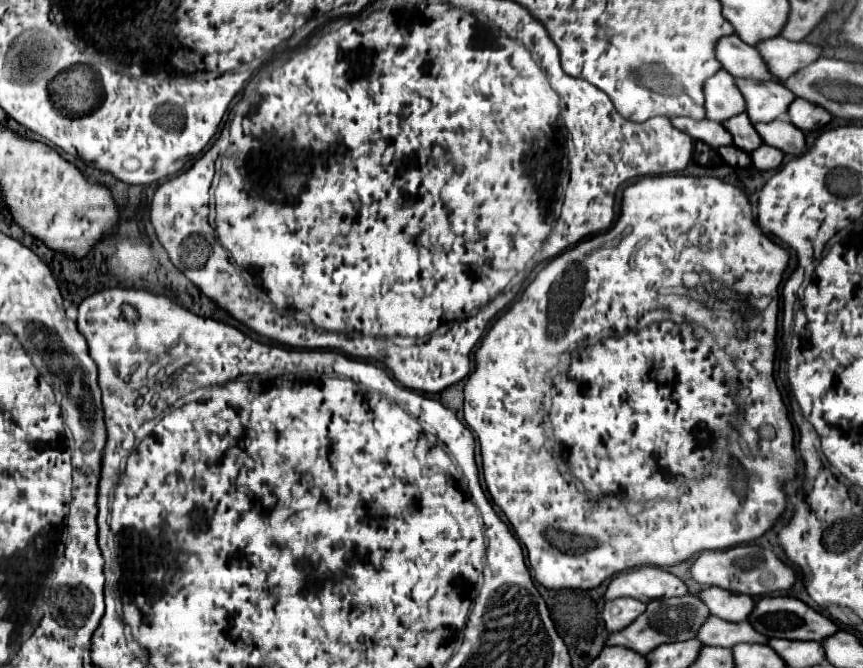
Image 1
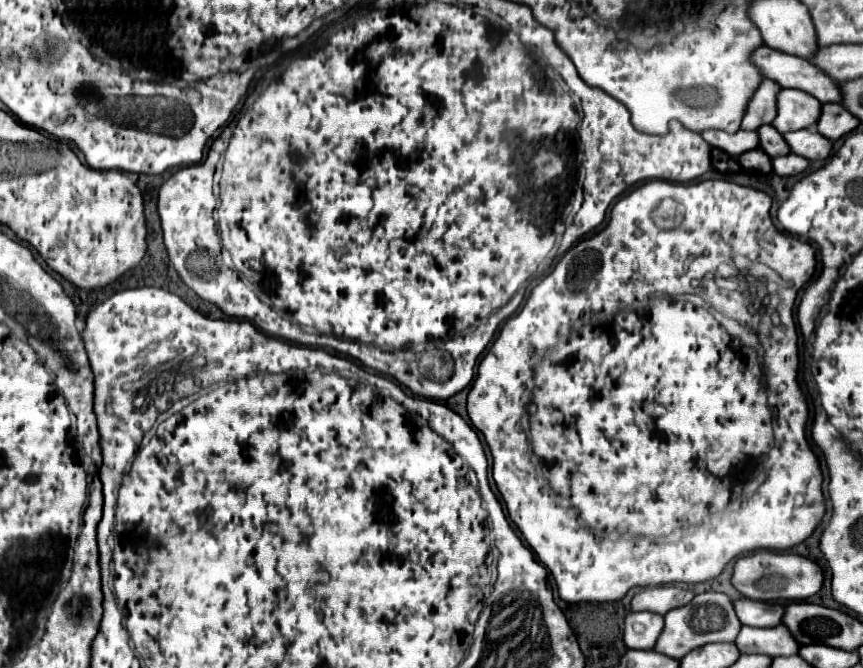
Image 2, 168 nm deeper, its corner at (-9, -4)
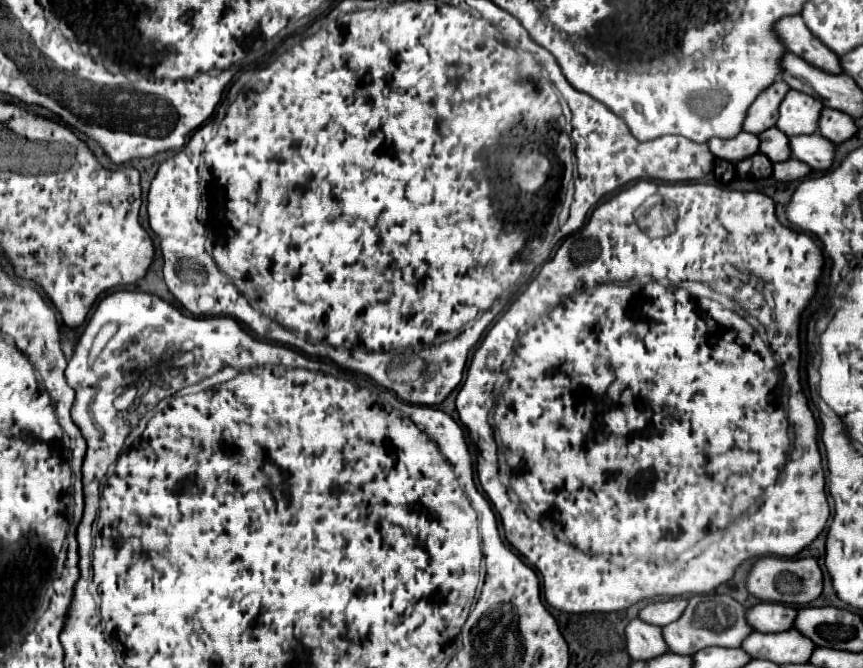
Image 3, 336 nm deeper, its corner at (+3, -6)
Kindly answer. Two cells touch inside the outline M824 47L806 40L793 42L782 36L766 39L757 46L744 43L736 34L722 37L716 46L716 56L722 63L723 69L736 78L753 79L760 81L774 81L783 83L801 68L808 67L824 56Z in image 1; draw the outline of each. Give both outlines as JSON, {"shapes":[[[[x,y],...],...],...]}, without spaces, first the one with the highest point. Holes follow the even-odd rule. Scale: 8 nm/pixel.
{"shapes":[[[[736,34],[719,40],[716,46],[716,56],[722,63],[723,69],[733,77],[783,83],[770,74],[765,59],[762,58],[756,46],[744,43]]],[[[782,36],[766,39],[757,44],[756,48],[765,59],[766,66],[774,78],[781,82],[789,79],[801,68],[808,67],[824,56],[824,47],[806,40],[793,42]]]]}

